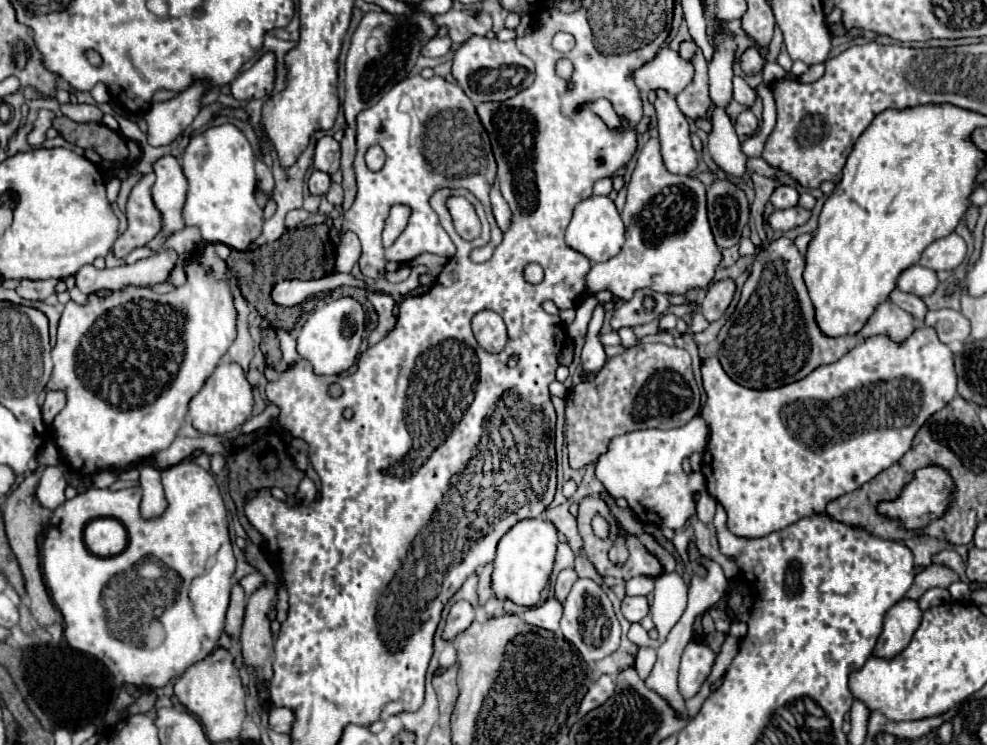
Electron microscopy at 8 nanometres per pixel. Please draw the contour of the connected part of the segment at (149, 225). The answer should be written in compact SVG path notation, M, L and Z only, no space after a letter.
M146 173L132 189L126 205L128 229L118 237L112 247L112 253L118 259L124 259L132 249L144 247L158 231L160 231L160 213L152 203L152 189L154 173Z

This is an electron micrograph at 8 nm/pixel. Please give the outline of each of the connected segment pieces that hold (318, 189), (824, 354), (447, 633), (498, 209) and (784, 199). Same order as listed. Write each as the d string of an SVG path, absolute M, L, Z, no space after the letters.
M312 171L310 179L308 179L308 189L312 195L326 195L328 193L328 187L330 187L330 175L328 173L322 173L322 171Z
M788 237L772 241L766 249L760 249L754 255L738 309L718 333L718 343L722 343L718 359L728 377L738 385L750 389L776 389L804 379L816 367L838 361L856 345L858 339L886 335L894 343L904 343L920 327L914 315L900 311L900 307L890 301L884 301L874 309L858 333L826 337L814 319L814 305L804 285L802 271L804 255L800 255L794 241Z
M456 601L450 607L446 627L444 627L444 639L454 639L458 633L462 633L472 621L474 621L474 607L468 601Z
M494 187L494 189L492 189L492 193L490 193L490 201L492 201L492 213L494 213L494 219L496 219L498 227L500 227L500 231L504 233L504 231L508 229L508 225L510 225L512 213L510 213L508 203L506 203L506 201L504 201L504 197L500 195L498 187Z
M778 185L770 197L770 203L776 207L776 209L788 209L788 207L794 207L798 203L798 191L794 187L788 187L788 185Z

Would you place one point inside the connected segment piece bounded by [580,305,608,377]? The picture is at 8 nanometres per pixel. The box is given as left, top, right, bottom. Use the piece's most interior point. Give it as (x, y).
(593, 357)

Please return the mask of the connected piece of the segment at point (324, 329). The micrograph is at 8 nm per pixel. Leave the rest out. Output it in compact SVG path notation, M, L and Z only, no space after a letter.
M352 297L332 299L328 303L320 303L300 329L296 337L296 351L302 359L306 359L316 375L340 375L348 371L360 353L364 333L364 309Z

